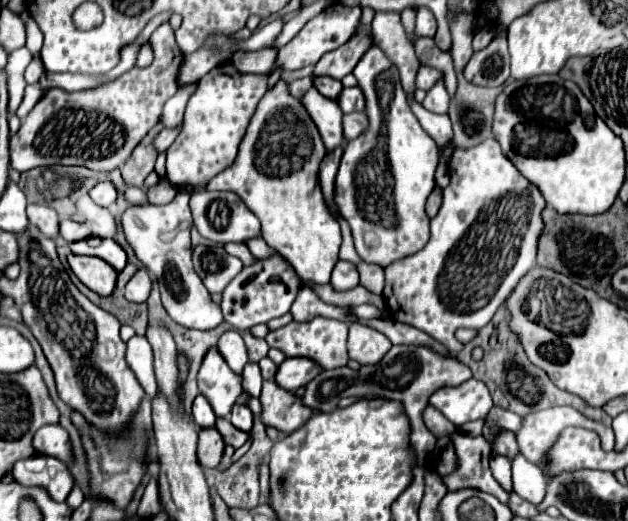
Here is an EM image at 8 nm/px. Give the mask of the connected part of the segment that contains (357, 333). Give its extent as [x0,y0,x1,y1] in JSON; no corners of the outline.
[349,324,391,366]

